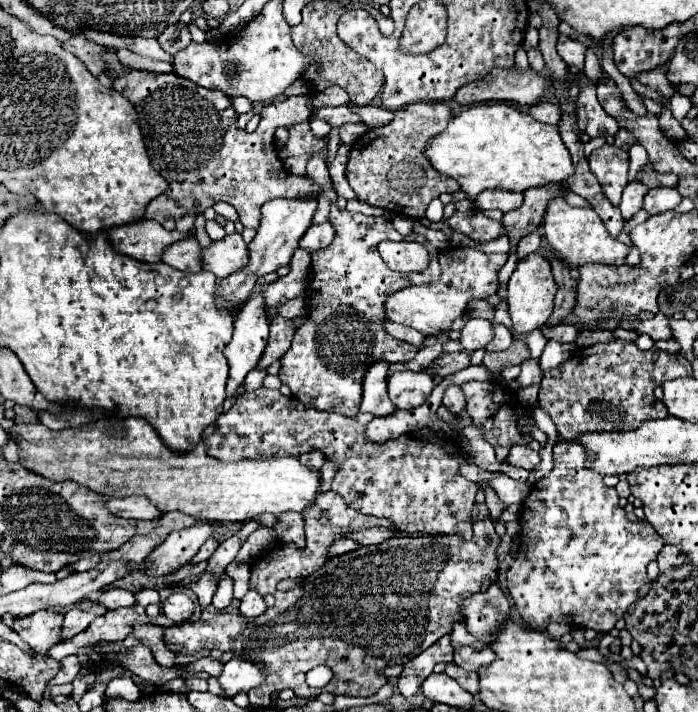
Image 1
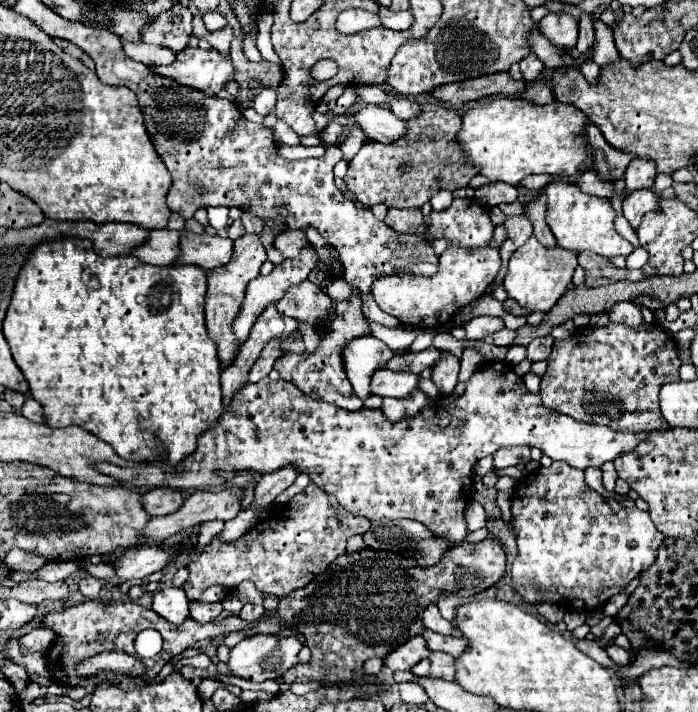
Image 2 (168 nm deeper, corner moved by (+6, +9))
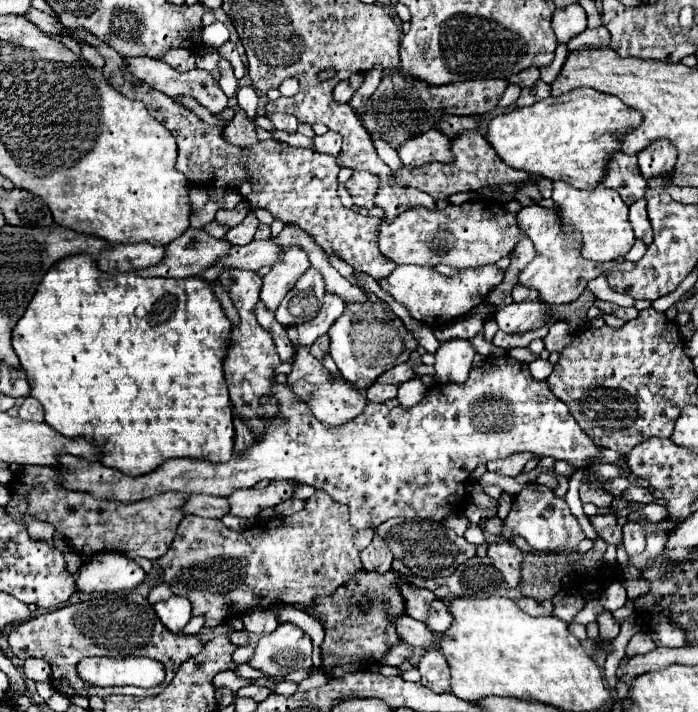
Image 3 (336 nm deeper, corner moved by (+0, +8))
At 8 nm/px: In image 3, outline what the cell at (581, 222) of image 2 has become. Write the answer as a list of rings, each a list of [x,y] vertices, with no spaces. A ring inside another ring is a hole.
[[[553,182],[553,202],[555,208],[559,208],[561,224],[565,234],[579,234],[581,236],[581,256],[589,258],[593,262],[611,262],[619,256],[625,256],[631,246],[635,244],[633,228],[627,220],[627,204],[621,200],[621,196],[603,184],[597,184],[597,188],[573,188],[567,182]]]

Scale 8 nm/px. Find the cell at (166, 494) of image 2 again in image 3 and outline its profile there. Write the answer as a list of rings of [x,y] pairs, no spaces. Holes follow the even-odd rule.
[[[191,494],[185,504],[181,506],[183,516],[195,514],[203,518],[221,518],[227,512],[227,498],[217,496],[205,496],[205,494]]]

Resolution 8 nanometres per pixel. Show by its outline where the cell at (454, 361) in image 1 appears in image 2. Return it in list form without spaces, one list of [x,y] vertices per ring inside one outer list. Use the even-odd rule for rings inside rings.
[[[425,349],[421,353],[405,353],[405,355],[395,355],[385,369],[391,371],[409,371],[419,375],[423,369],[429,369],[435,365],[435,359],[439,359],[439,351],[437,349]]]

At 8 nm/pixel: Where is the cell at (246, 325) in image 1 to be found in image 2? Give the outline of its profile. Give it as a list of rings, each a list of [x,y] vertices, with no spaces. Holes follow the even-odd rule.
[[[303,247],[303,251],[301,251],[297,257],[293,257],[293,259],[285,259],[283,263],[275,265],[273,271],[271,271],[269,275],[260,274],[257,279],[253,279],[253,281],[249,283],[249,287],[247,287],[247,295],[245,295],[245,301],[243,301],[241,313],[239,313],[239,317],[235,319],[235,323],[233,323],[233,329],[235,329],[237,341],[243,343],[243,341],[249,337],[249,331],[251,331],[255,319],[265,311],[265,307],[267,307],[269,303],[277,303],[277,301],[285,295],[285,291],[289,289],[291,283],[301,283],[301,281],[305,281],[307,275],[311,273],[311,269],[313,269],[315,265],[317,265],[317,251],[311,249],[311,247]]]

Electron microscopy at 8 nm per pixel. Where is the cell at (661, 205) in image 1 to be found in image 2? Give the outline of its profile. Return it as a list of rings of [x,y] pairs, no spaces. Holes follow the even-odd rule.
[[[639,189],[639,191],[633,191],[631,195],[627,195],[623,199],[623,215],[625,219],[631,223],[633,229],[639,227],[641,223],[641,217],[649,211],[655,211],[659,209],[657,205],[657,195],[649,189]]]

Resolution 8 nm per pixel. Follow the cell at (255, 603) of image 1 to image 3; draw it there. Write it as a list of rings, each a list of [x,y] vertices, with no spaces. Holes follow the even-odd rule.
[[[267,608],[247,610],[247,612],[243,614],[243,624],[245,624],[245,630],[247,630],[247,632],[259,634],[259,636],[273,632],[273,630],[279,626],[275,614],[273,614],[271,610],[267,610]]]

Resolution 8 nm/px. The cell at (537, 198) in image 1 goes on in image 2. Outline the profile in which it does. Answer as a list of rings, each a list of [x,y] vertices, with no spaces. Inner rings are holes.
[[[519,215],[519,217],[507,217],[507,219],[505,219],[505,227],[507,227],[509,237],[507,237],[507,241],[505,241],[503,247],[501,247],[503,267],[501,267],[499,275],[495,277],[495,281],[493,281],[493,287],[503,285],[503,277],[505,277],[505,273],[507,273],[507,263],[509,263],[511,255],[525,243],[527,237],[533,235],[533,225],[531,225],[527,219],[521,219],[521,215]]]

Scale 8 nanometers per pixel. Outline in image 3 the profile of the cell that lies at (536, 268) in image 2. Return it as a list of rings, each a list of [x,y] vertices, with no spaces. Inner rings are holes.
[[[543,206],[521,208],[517,212],[517,224],[531,238],[531,242],[535,244],[535,252],[537,252],[535,258],[521,270],[519,284],[527,286],[527,288],[535,288],[539,292],[541,302],[547,302],[547,304],[573,302],[585,290],[589,280],[601,276],[603,272],[611,272],[611,270],[630,271],[636,266],[636,263],[630,261],[597,264],[597,262],[585,260],[579,254],[577,236],[569,236],[569,238],[565,236],[561,222],[559,222],[559,216],[551,208],[543,208]]]

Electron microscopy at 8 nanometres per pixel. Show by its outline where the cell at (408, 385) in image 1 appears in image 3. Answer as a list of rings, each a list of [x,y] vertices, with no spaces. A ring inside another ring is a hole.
[[[375,382],[373,388],[369,388],[365,396],[367,396],[369,402],[385,402],[385,400],[397,396],[397,388],[399,388],[397,384],[379,384],[379,382]]]

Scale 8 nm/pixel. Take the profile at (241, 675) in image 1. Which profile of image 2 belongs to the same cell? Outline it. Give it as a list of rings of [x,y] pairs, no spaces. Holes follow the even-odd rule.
[[[253,635],[243,639],[231,649],[231,657],[227,661],[227,667],[233,671],[233,675],[247,679],[247,681],[265,681],[265,679],[279,679],[299,663],[297,655],[301,651],[301,641],[293,635],[277,637],[277,635]]]

